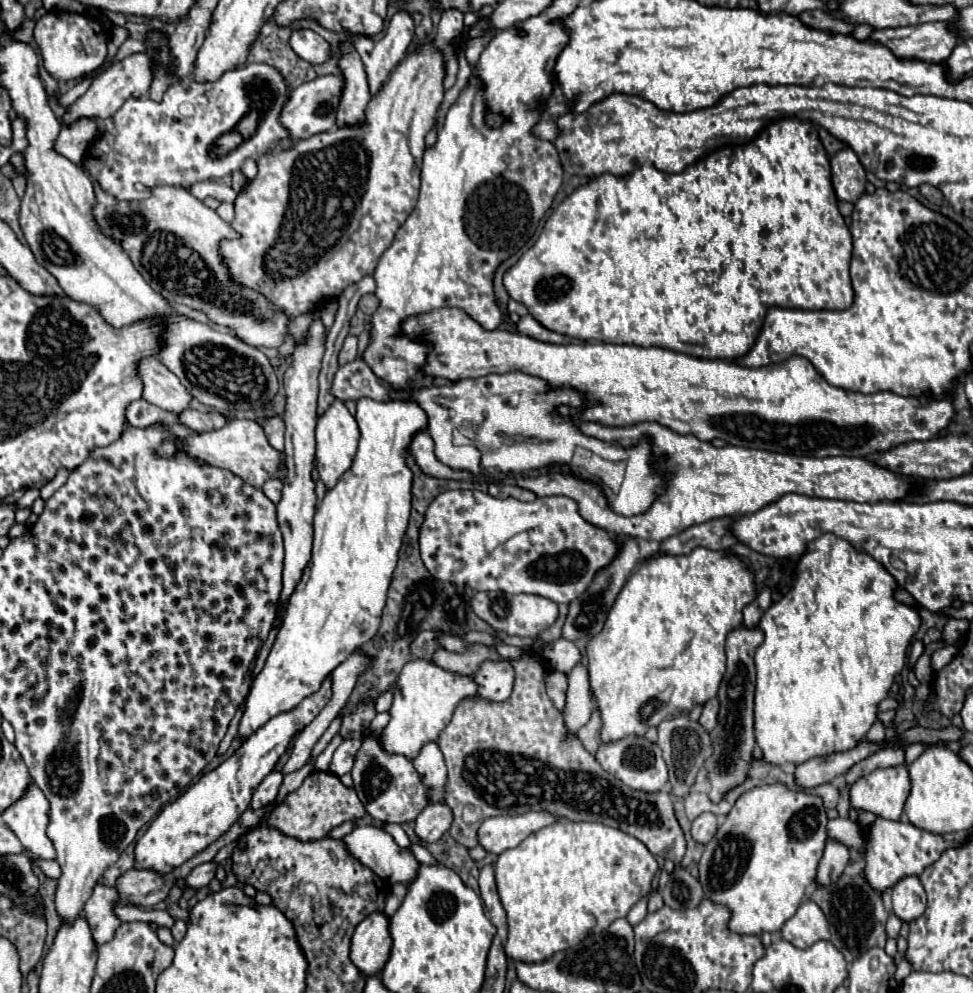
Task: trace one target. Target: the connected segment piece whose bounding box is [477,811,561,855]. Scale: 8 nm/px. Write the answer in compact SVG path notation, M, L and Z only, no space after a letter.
M527 811L523 815L497 815L481 823L477 837L479 845L487 853L503 853L505 849L517 847L527 835L541 831L547 825L557 823L561 817L549 811Z

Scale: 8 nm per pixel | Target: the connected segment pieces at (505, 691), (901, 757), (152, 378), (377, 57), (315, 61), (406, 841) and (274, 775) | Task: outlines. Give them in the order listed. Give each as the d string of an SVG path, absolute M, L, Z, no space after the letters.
M485 661L473 679L479 685L477 697L481 695L491 701L505 701L513 687L513 667L507 661Z
M881 749L879 753L863 759L861 763L853 765L847 773L847 787L851 783L855 783L861 775L867 775L875 769L881 769L881 767L895 767L895 765L903 765L905 763L905 749Z
M145 357L137 365L143 381L143 399L171 413L187 409L191 395L179 379L155 357Z
M399 13L389 21L381 41L357 37L355 49L365 65L371 95L377 95L377 91L385 85L385 79L389 79L397 63L405 57L407 47L413 41L413 29L413 19L407 13Z
M311 29L293 31L291 47L301 59L309 61L311 65L321 65L321 63L325 63L325 61L329 61L333 57L331 45Z
M382 824L382 828L385 829L395 840L395 842L401 847L401 848L408 848L410 847L410 839L403 830L401 825L397 824Z
M271 771L271 773L259 783L259 787L255 789L253 799L251 799L251 809L259 809L259 807L263 807L263 805L275 801L281 783L283 783L283 773Z

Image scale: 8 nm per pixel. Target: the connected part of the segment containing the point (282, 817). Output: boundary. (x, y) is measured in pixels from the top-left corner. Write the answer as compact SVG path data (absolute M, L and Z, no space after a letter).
M313 771L301 787L285 797L283 803L279 803L267 823L271 827L277 827L289 837L297 837L301 841L313 841L313 839L323 839L333 827L345 823L345 821L357 821L365 815L365 807L361 805L357 793L351 787L345 787L341 779L335 773L329 771Z

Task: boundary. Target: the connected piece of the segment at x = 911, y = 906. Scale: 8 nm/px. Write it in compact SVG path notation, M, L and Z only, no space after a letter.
M917 875L903 877L893 885L893 913L903 921L913 921L923 915L927 895Z

